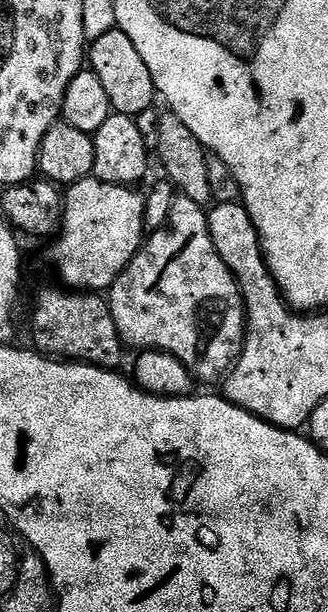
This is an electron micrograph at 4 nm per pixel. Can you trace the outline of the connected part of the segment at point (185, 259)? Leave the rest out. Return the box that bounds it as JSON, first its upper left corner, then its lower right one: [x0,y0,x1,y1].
[108,195,246,384]

